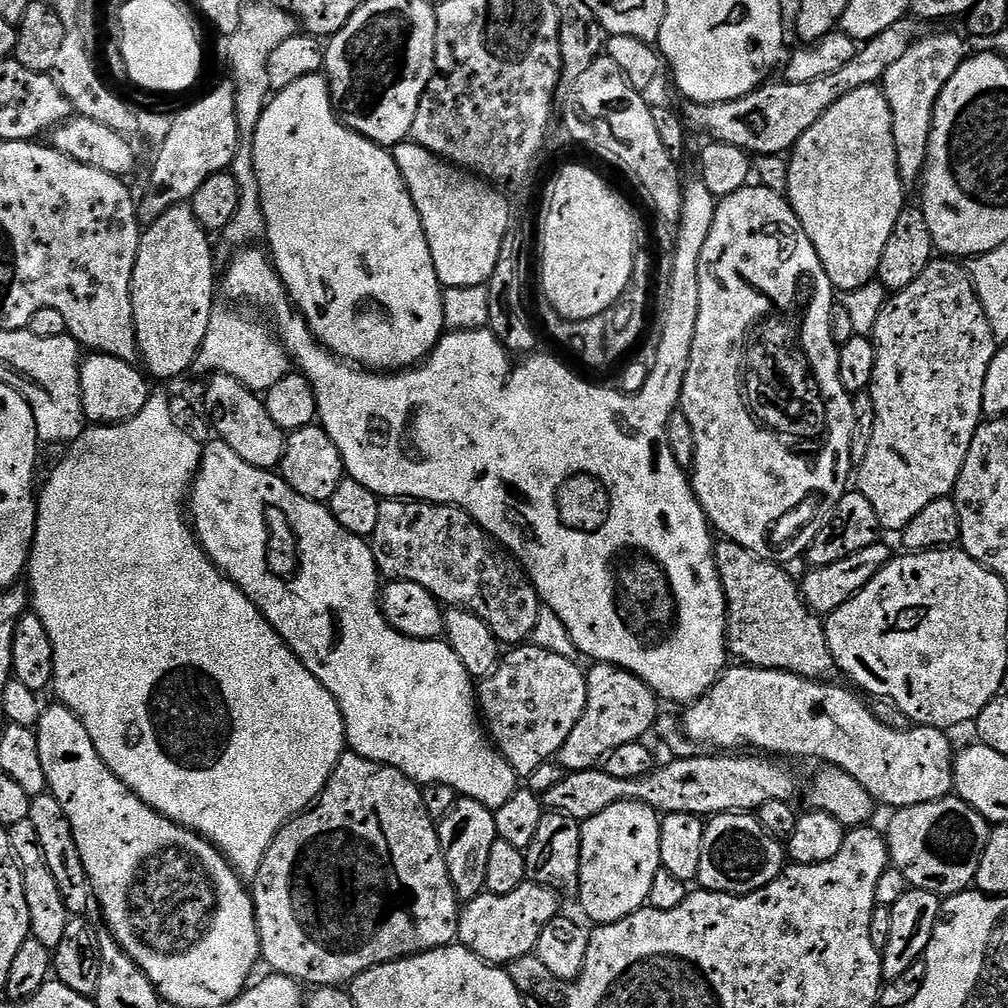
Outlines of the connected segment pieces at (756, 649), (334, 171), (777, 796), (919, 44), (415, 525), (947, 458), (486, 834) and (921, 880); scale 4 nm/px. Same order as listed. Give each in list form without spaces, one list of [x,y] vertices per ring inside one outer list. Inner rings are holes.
[[[721,539],[715,549],[728,603],[729,653],[754,668],[773,668],[827,681],[837,667],[830,654],[830,642],[826,642],[824,620],[808,607],[801,585],[792,581],[784,569],[787,567],[762,558],[733,540]]]
[[[323,75],[302,78],[290,86],[279,89],[275,95],[276,97],[269,102],[268,109],[261,114],[260,121],[256,124],[256,133],[252,136],[250,147],[258,186],[262,194],[266,241],[268,240],[269,244],[267,247],[270,249],[270,259],[276,265],[276,272],[280,275],[284,289],[300,315],[304,317],[304,321],[308,323],[312,335],[333,356],[343,358],[353,365],[363,366],[368,370],[392,370],[397,366],[412,366],[423,361],[446,332],[444,294],[438,274],[434,270],[434,258],[426,242],[422,218],[410,198],[408,187],[404,185],[404,179],[394,162],[391,151],[370,142],[353,128],[346,127],[332,103],[330,85]]]
[[[693,754],[691,756],[682,756],[679,758],[669,759],[669,764],[665,766],[665,768],[660,768],[660,766],[653,767],[652,771],[647,772],[644,776],[638,776],[635,778],[629,778],[623,774],[617,774],[617,776],[611,776],[608,772],[603,772],[603,767],[597,766],[595,768],[591,768],[590,770],[582,770],[581,772],[569,772],[567,774],[561,775],[561,780],[557,782],[557,784],[552,784],[549,786],[545,792],[542,792],[542,803],[545,809],[551,810],[553,812],[565,812],[566,814],[570,814],[575,820],[579,820],[581,822],[585,820],[589,820],[590,818],[594,818],[594,814],[600,814],[602,810],[606,808],[606,806],[612,806],[614,802],[620,802],[622,800],[637,800],[638,802],[642,802],[646,806],[650,806],[655,810],[658,814],[667,814],[669,812],[689,812],[690,814],[694,814],[695,816],[699,816],[701,818],[711,818],[714,816],[719,816],[721,812],[746,812],[749,814],[755,813],[762,805],[766,802],[774,802],[775,800],[787,800],[789,802],[795,801],[796,796],[796,776],[791,772],[790,769],[787,768],[784,763],[776,758],[765,758],[760,754],[752,754],[756,756],[736,756],[740,754],[716,754],[720,756],[699,756],[699,754]]]
[[[932,32],[921,40],[920,37],[913,39],[906,54],[902,54],[884,75],[882,91],[890,106],[900,181],[906,186],[912,186],[915,180],[917,183],[924,175],[936,103],[946,82],[954,78],[958,66],[966,59],[966,40],[961,36],[956,32]]]
[[[381,499],[378,524],[374,526],[370,543],[377,569],[385,577],[418,582],[418,586],[426,586],[426,590],[430,590],[430,594],[434,594],[441,605],[467,608],[475,616],[482,618],[486,626],[490,626],[501,645],[523,645],[540,620],[540,595],[536,593],[536,587],[528,579],[520,563],[462,508],[450,504],[430,504],[426,500]]]
[[[934,258],[931,260],[926,266],[926,270],[922,270],[918,274],[918,278],[914,278],[914,282],[910,282],[910,286],[906,286],[900,292],[895,293],[885,303],[884,309],[878,314],[878,322],[870,337],[873,346],[876,347],[874,378],[870,389],[874,402],[874,426],[866,450],[866,458],[858,465],[858,476],[860,472],[858,491],[866,498],[866,502],[870,502],[870,506],[874,506],[874,514],[878,514],[881,529],[887,531],[889,528],[890,531],[899,533],[908,525],[910,518],[914,518],[914,514],[918,514],[918,510],[930,506],[930,502],[934,502],[938,498],[952,496],[955,493],[958,474],[962,474],[962,466],[966,462],[970,442],[974,442],[974,434],[980,427],[984,416],[982,394],[986,386],[986,374],[990,370],[990,362],[996,356],[998,341],[996,335],[992,333],[992,327],[986,318],[982,302],[972,284],[969,269],[965,265],[963,268],[960,264],[963,263],[952,258]]]
[[[457,799],[451,810],[439,821],[440,845],[450,870],[450,882],[461,902],[473,900],[485,891],[486,865],[490,859],[490,846],[497,840],[496,818],[493,809],[483,799]]]
[[[949,794],[943,800],[922,802],[918,806],[901,808],[891,813],[892,821],[886,827],[888,841],[888,859],[891,867],[902,870],[906,874],[909,885],[913,888],[930,890],[934,895],[947,898],[967,892],[976,883],[978,862],[982,862],[982,850],[986,850],[986,842],[990,825],[988,819],[978,810],[974,810],[966,801],[955,794]]]

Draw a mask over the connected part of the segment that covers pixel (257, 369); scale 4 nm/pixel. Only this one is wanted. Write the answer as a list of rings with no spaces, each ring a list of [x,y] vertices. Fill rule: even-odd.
[[[213,311],[200,347],[199,363],[216,368],[212,370],[217,373],[232,376],[253,390],[267,390],[290,370],[289,353],[282,347],[273,329],[269,325],[268,328],[240,312]]]

